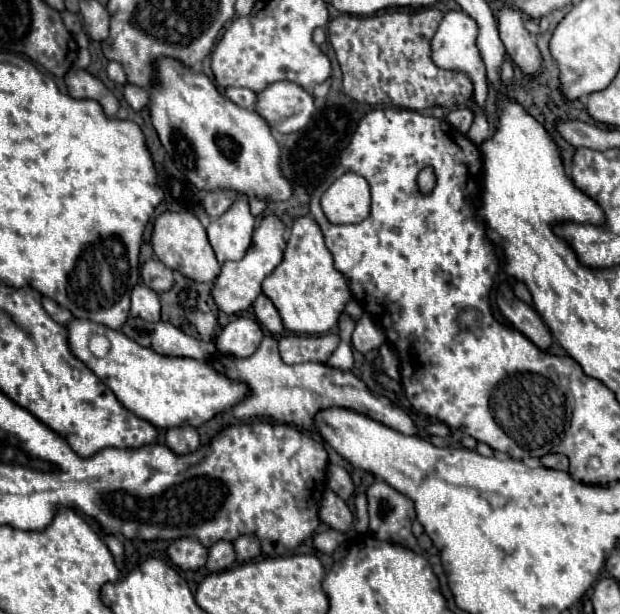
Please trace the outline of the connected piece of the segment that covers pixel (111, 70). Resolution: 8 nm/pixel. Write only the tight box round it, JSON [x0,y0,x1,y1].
[107,61,127,85]

